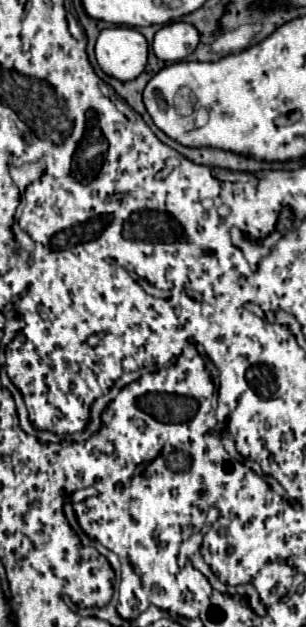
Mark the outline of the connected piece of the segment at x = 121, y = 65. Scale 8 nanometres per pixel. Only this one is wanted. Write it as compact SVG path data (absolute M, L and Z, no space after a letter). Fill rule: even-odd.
M115 26L99 34L95 56L105 74L117 80L133 80L147 64L149 44L135 28Z

